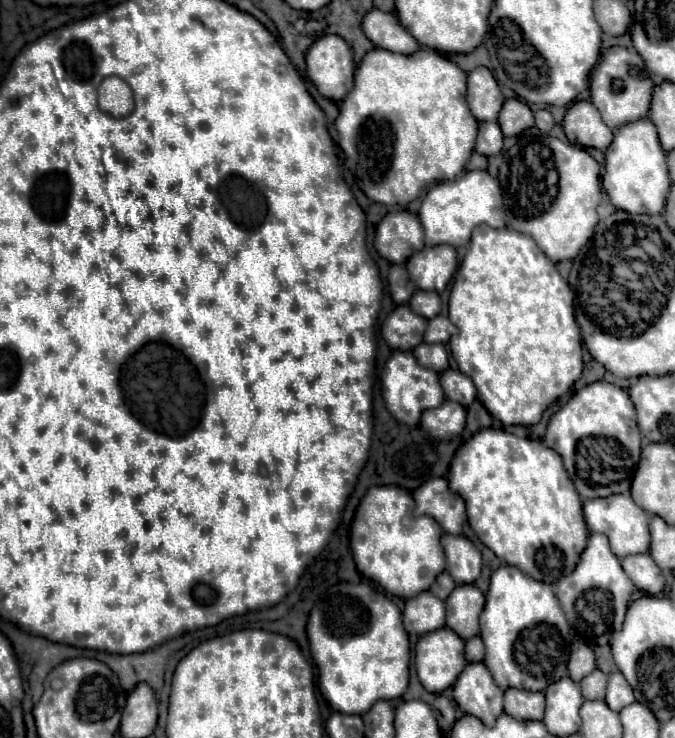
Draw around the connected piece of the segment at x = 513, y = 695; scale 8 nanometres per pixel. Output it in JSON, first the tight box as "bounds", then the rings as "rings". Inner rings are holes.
{"bounds":[504,688,544,720],"rings":[[[516,688],[504,692],[504,712],[516,720],[542,720],[544,708],[542,692],[524,692]]]}

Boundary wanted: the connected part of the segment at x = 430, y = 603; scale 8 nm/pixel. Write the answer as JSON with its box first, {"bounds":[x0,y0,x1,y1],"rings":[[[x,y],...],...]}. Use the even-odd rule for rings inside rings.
{"bounds":[404,592,444,634],"rings":[[[422,592],[406,600],[404,608],[404,628],[410,634],[434,632],[444,626],[444,602],[432,592]]]}

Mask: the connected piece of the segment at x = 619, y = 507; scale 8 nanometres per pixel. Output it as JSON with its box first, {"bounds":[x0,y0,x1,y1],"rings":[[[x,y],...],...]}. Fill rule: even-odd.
{"bounds":[584,494,650,560],"rings":[[[616,494],[616,496],[608,496],[608,498],[600,498],[600,500],[586,500],[584,518],[586,518],[590,532],[600,532],[600,534],[608,536],[610,548],[620,560],[630,554],[648,552],[648,548],[650,548],[650,536],[648,536],[650,516],[628,494]]]}

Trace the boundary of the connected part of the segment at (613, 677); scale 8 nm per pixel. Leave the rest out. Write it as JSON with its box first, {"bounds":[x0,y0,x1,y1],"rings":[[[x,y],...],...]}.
{"bounds":[606,672,634,712],"rings":[[[612,672],[608,678],[608,694],[606,694],[606,704],[614,710],[620,712],[628,704],[634,702],[634,692],[628,680],[620,672]]]}

